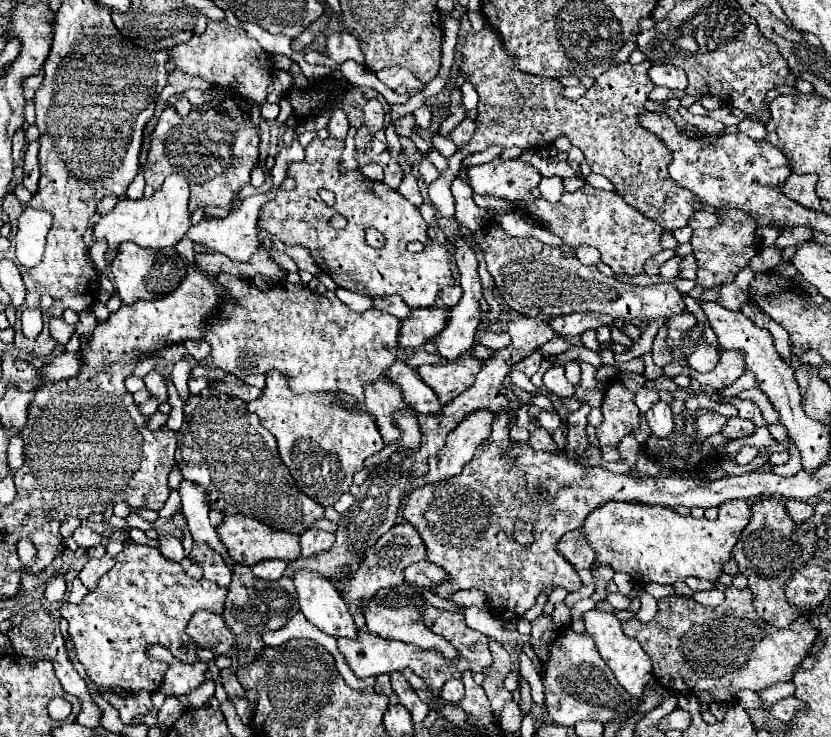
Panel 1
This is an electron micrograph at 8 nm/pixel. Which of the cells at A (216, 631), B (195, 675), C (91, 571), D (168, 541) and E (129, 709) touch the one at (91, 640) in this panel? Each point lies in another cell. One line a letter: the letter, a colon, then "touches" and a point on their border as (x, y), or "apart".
A: touches (189, 621)
B: touches (188, 661)
C: touches (102, 574)
D: touches (165, 556)
E: touches (140, 689)

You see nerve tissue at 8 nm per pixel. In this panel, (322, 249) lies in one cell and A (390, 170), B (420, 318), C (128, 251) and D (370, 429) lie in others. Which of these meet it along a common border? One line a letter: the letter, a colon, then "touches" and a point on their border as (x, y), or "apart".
A: touches (389, 186)
B: touches (422, 307)
C: apart
D: apart

